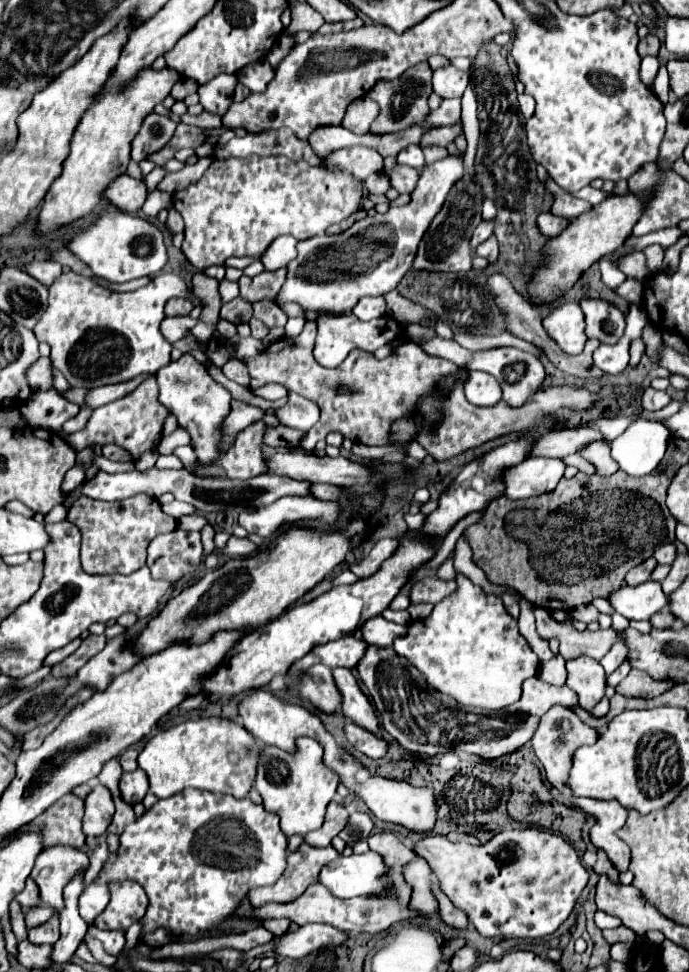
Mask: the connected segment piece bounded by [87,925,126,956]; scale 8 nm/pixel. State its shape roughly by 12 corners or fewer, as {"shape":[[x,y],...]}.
{"shape":[[95,925],[87,933],[118,956],[125,946],[125,931],[101,930]]}

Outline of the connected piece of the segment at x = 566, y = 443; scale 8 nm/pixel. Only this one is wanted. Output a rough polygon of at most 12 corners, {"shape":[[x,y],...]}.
{"shape":[[578,426],[544,434],[534,456],[566,458],[604,440],[596,428]]}

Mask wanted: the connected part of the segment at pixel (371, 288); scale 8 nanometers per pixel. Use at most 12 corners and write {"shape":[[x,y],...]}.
{"shape":[[420,170],[408,206],[298,242],[278,300],[352,312],[394,290],[462,174]]}

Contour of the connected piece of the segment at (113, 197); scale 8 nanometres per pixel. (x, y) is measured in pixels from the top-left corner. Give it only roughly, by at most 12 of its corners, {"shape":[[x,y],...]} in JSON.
{"shape":[[122,174],[104,196],[124,212],[138,212],[146,200],[142,180]]}

